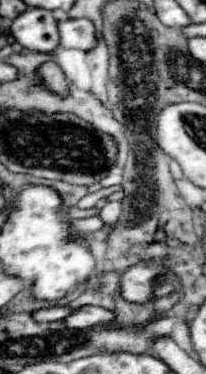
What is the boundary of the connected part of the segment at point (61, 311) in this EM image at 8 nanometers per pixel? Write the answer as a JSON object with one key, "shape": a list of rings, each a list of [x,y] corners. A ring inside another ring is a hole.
{"shape":[[[55,306],[55,308],[49,308],[49,310],[37,310],[33,314],[33,320],[41,322],[41,320],[47,320],[47,322],[53,322],[53,320],[63,320],[67,316],[73,314],[73,308],[69,306]]]}

